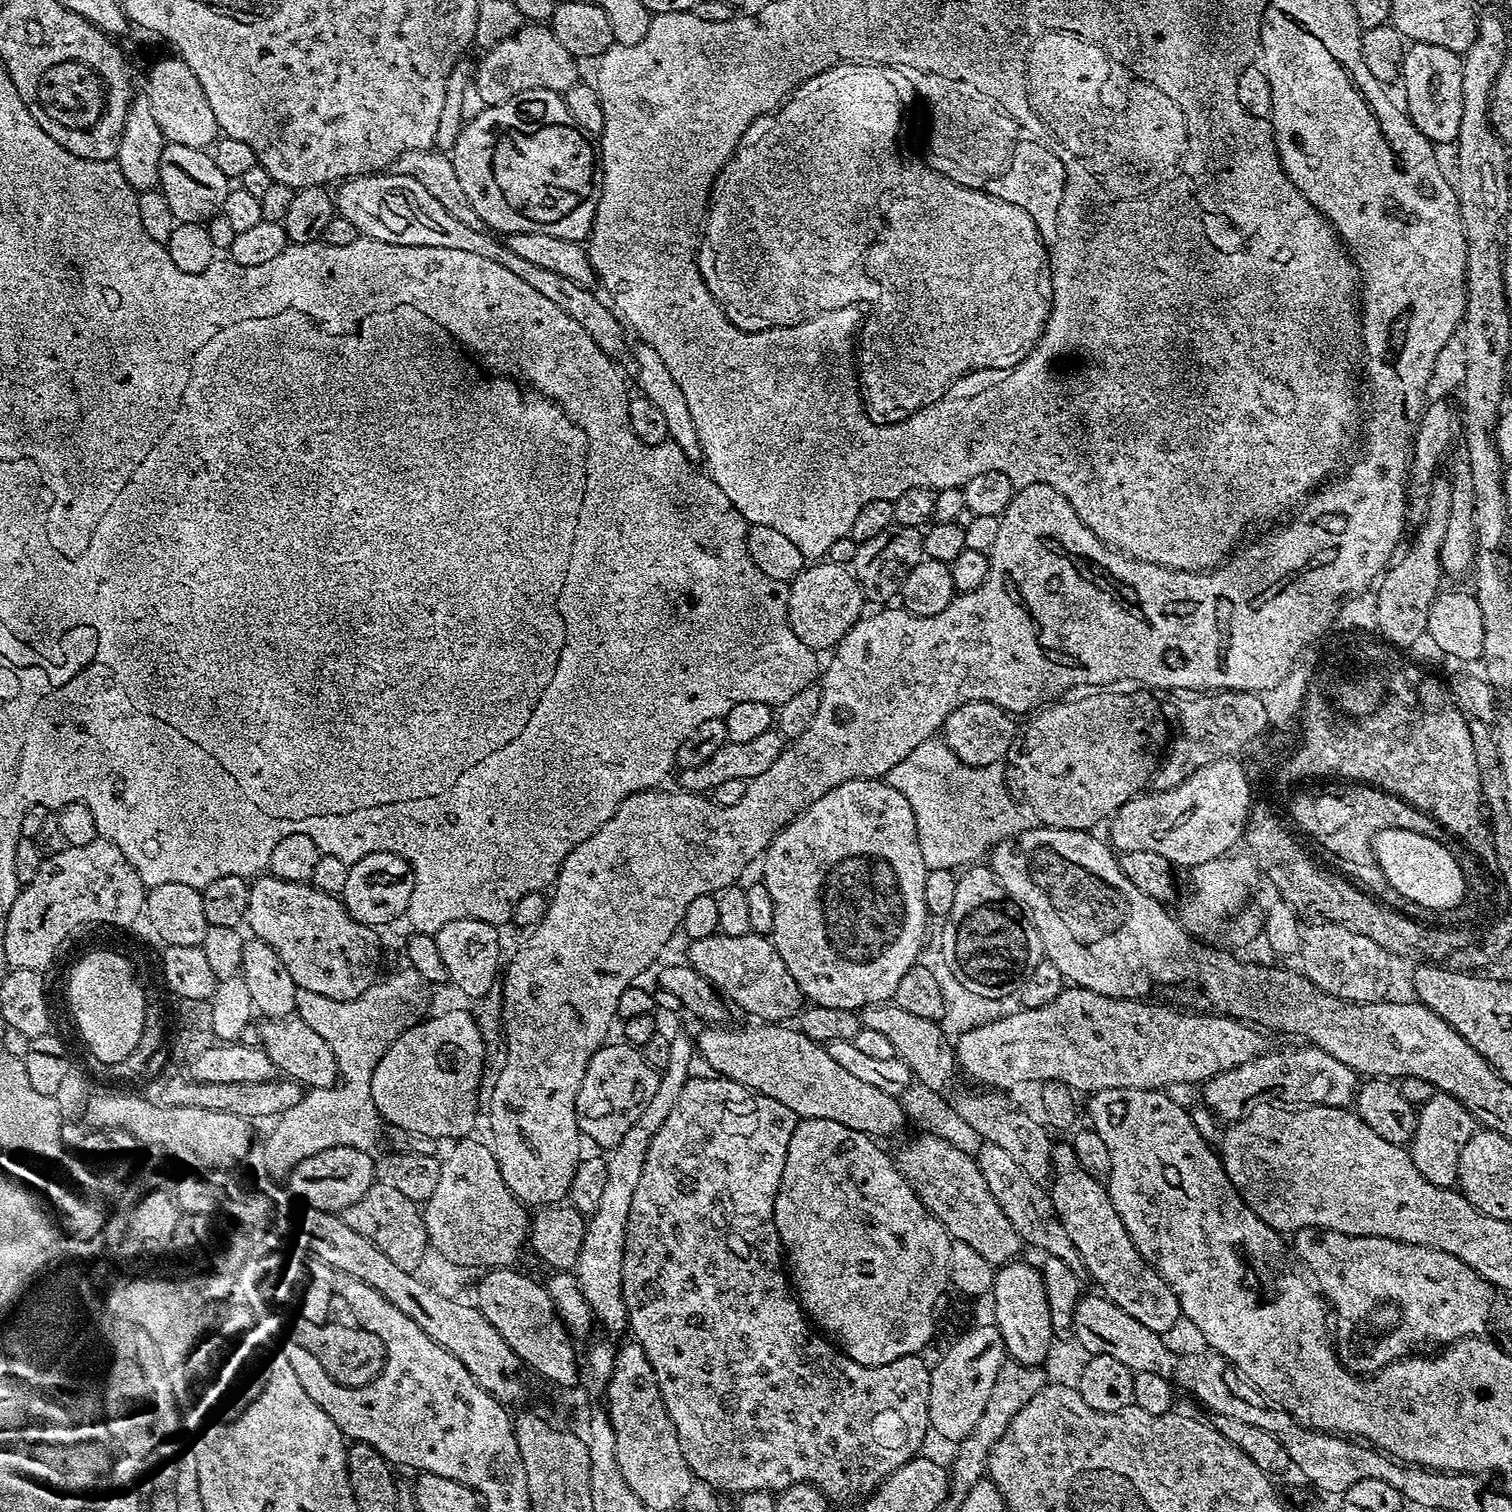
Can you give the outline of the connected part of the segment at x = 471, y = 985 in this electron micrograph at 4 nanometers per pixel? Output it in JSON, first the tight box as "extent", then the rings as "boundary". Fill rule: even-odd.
{"extent":[435,920,502,996],"boundary":[[[455,920],[439,925],[435,929],[438,954],[442,954],[442,962],[448,971],[448,979],[454,985],[457,984],[468,996],[484,996],[492,987],[497,987],[498,977],[502,972],[502,960],[500,964],[500,932],[497,925],[485,920]]]}

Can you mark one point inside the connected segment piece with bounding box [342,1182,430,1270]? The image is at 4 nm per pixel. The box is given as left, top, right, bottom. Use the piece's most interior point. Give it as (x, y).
(394, 1223)

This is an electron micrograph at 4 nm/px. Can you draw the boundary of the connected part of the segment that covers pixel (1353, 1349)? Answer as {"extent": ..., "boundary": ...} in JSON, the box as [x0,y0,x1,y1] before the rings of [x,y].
{"extent":[1295,1228,1494,1374],"boundary":[[[1301,1228],[1295,1233],[1296,1256],[1312,1271],[1311,1279],[1321,1296],[1330,1305],[1334,1313],[1334,1347],[1339,1355],[1341,1364],[1350,1372],[1357,1374],[1375,1374],[1388,1364],[1395,1364],[1413,1354],[1423,1353],[1431,1344],[1447,1346],[1456,1340],[1465,1340],[1468,1336],[1483,1337],[1488,1328],[1488,1319],[1492,1316],[1492,1295],[1494,1289],[1487,1280],[1473,1270],[1466,1262],[1462,1262],[1454,1256],[1437,1248],[1422,1246],[1421,1244],[1407,1244],[1401,1240],[1391,1240],[1381,1236],[1351,1236],[1341,1232],[1325,1232],[1319,1228]]]}

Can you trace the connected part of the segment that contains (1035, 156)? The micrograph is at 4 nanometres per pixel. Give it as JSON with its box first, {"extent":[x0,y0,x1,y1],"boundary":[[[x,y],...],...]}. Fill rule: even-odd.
{"extent":[992,138,1064,241],"boundary":[[[1031,138],[1017,139],[1008,172],[1004,172],[1004,180],[996,180],[996,184],[992,184],[992,192],[1000,192],[1004,200],[1012,200],[1012,204],[1028,208],[1028,212],[1032,212],[1032,220],[1040,224],[1040,232],[1044,232],[1044,241],[1051,241],[1056,235],[1056,215],[1064,193],[1064,171],[1058,158],[1054,158],[1046,146]]]}

